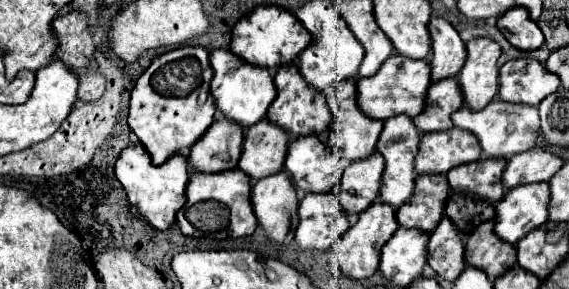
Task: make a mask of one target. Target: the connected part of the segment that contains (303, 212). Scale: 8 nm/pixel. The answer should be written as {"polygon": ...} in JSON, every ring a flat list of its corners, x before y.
{"polygon":[[306,193,298,205,300,225,296,229,296,245,300,249,326,251,338,243,350,227,336,193]]}

